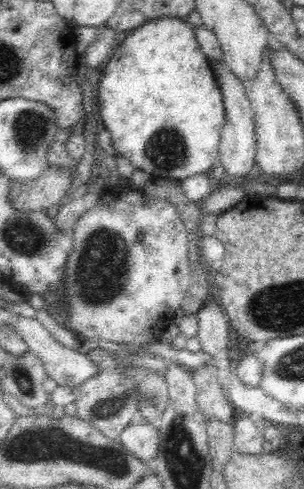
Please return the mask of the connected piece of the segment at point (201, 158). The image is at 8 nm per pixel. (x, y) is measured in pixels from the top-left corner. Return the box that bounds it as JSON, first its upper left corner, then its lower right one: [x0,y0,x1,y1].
[97,16,225,180]

